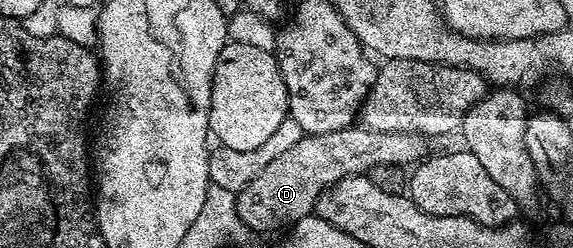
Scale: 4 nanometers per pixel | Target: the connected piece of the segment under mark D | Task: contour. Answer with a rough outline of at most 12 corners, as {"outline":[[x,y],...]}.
{"outline":[[304,134],[235,196],[253,232],[312,217],[321,192],[375,166],[410,167],[428,139]]}

